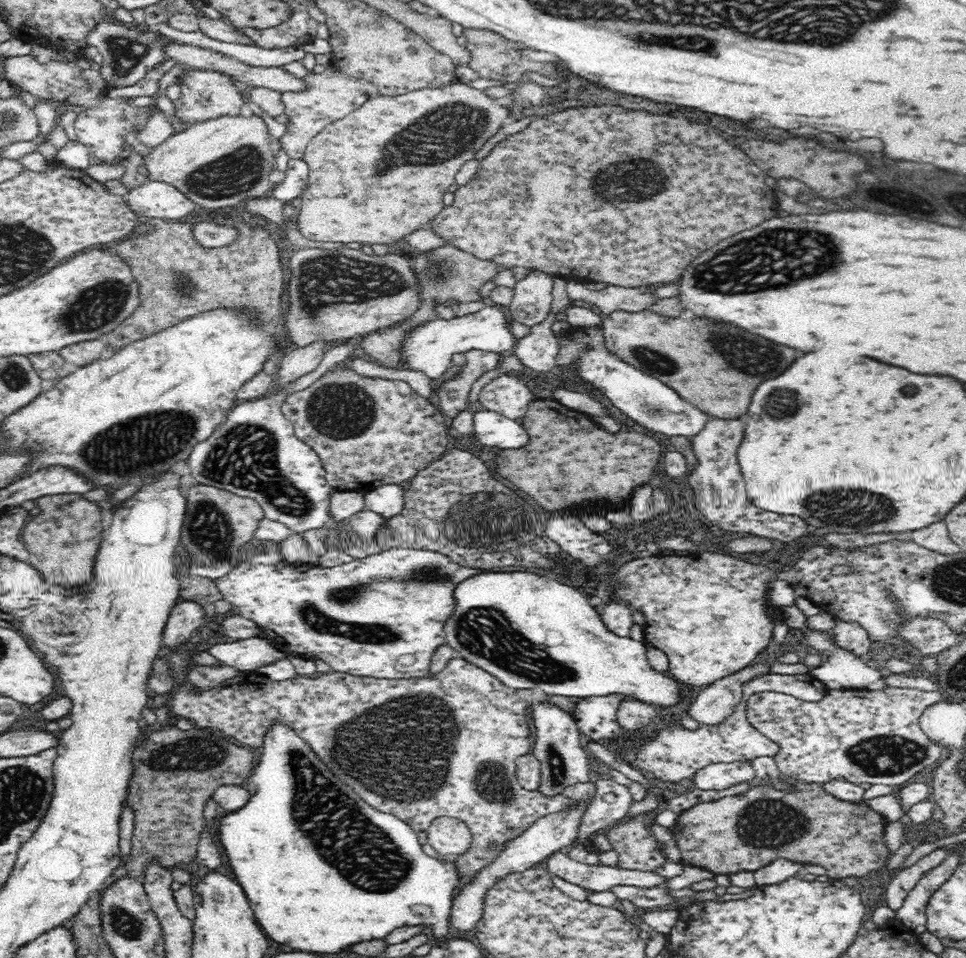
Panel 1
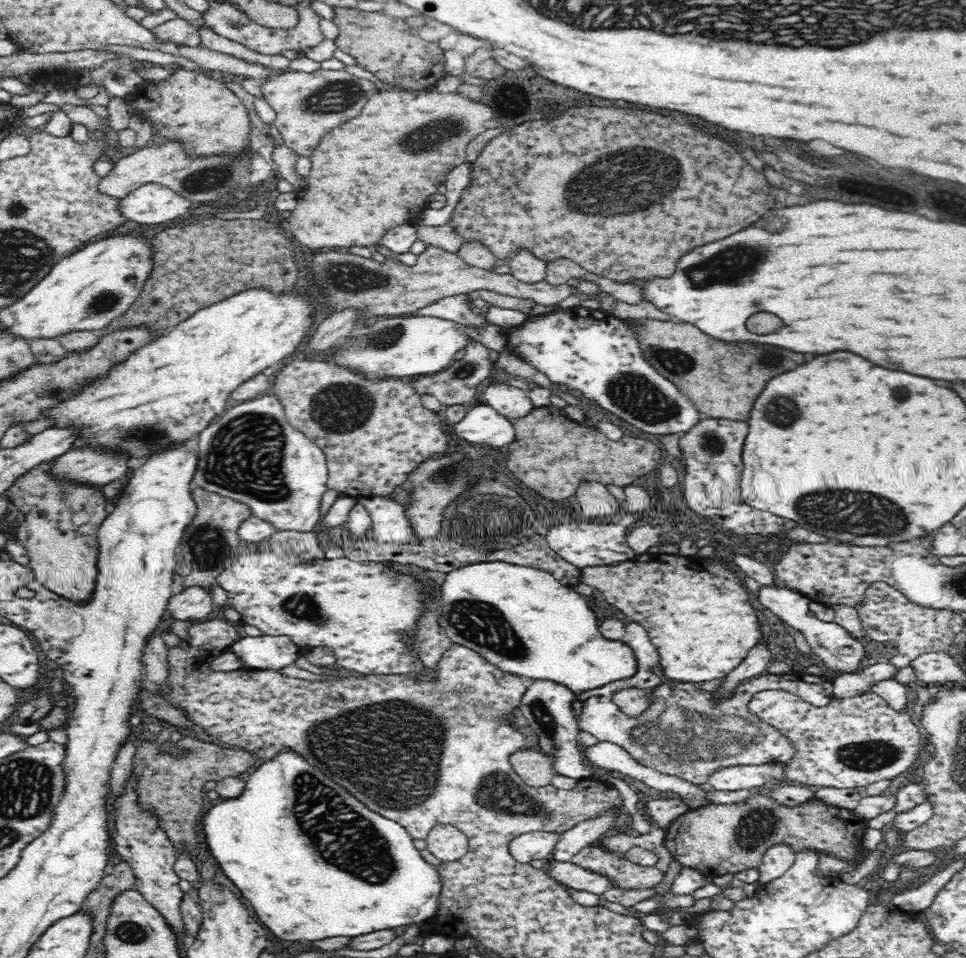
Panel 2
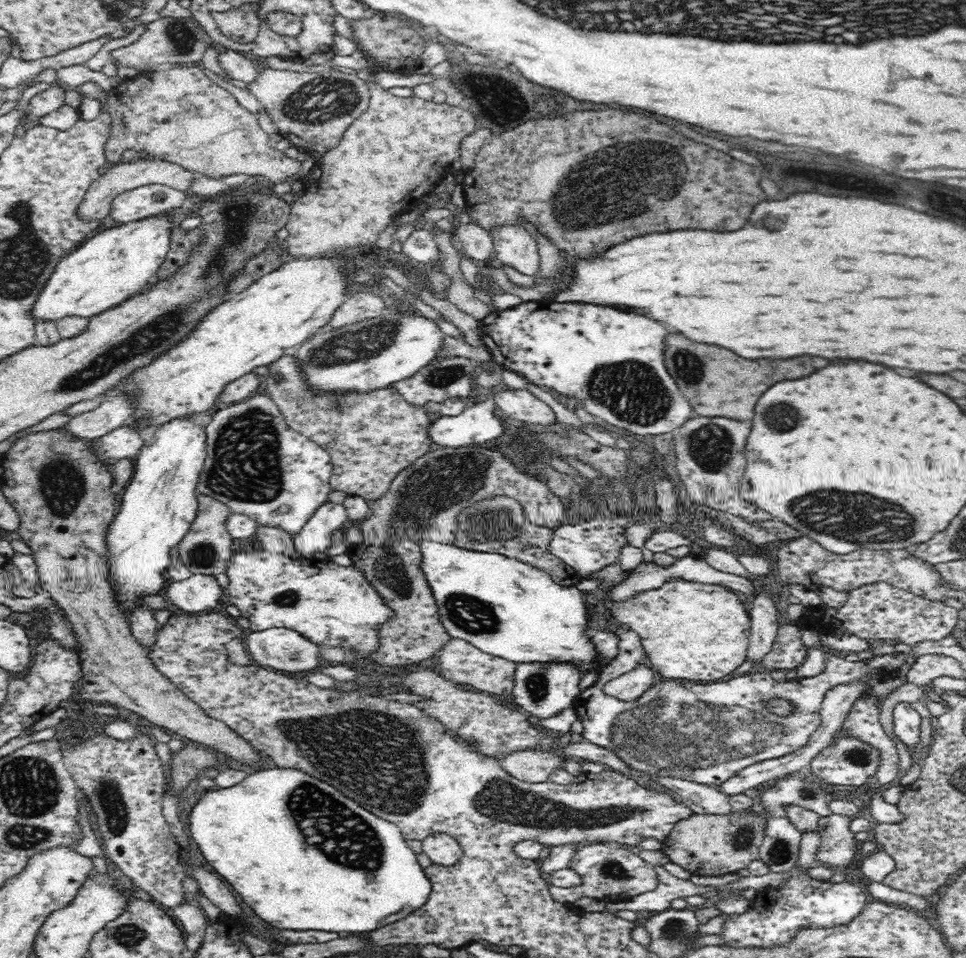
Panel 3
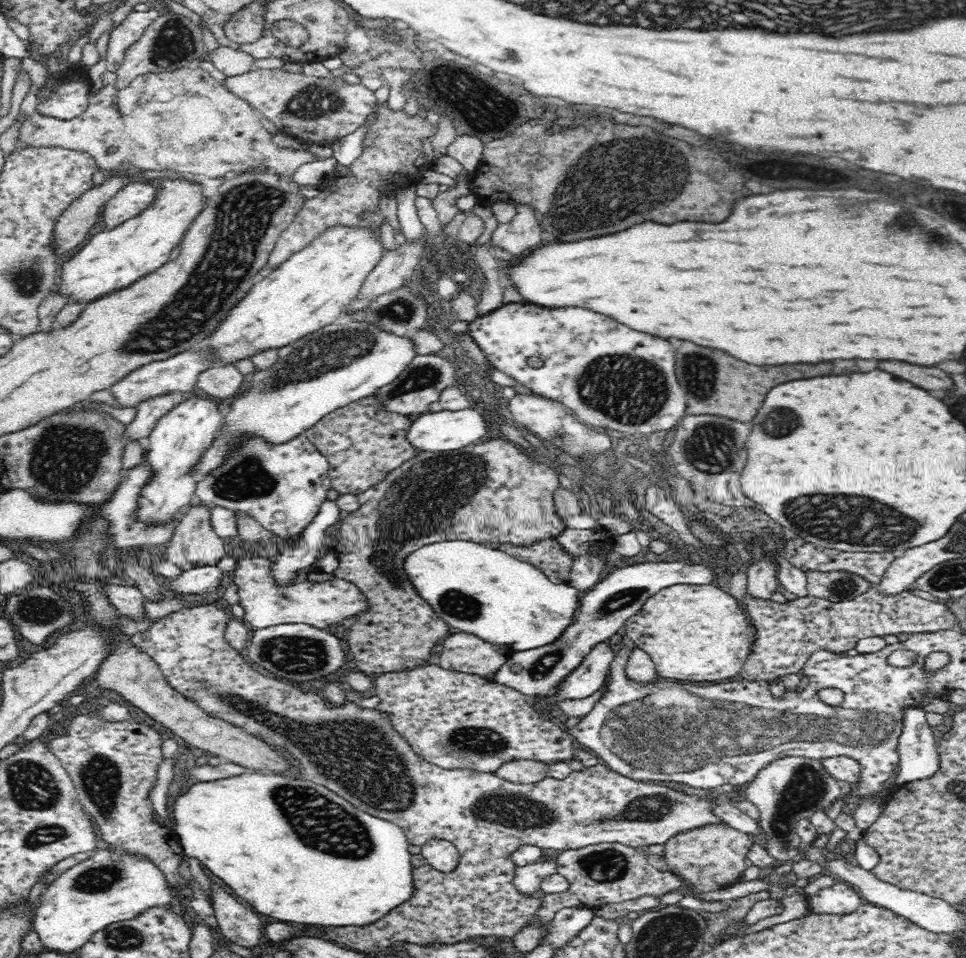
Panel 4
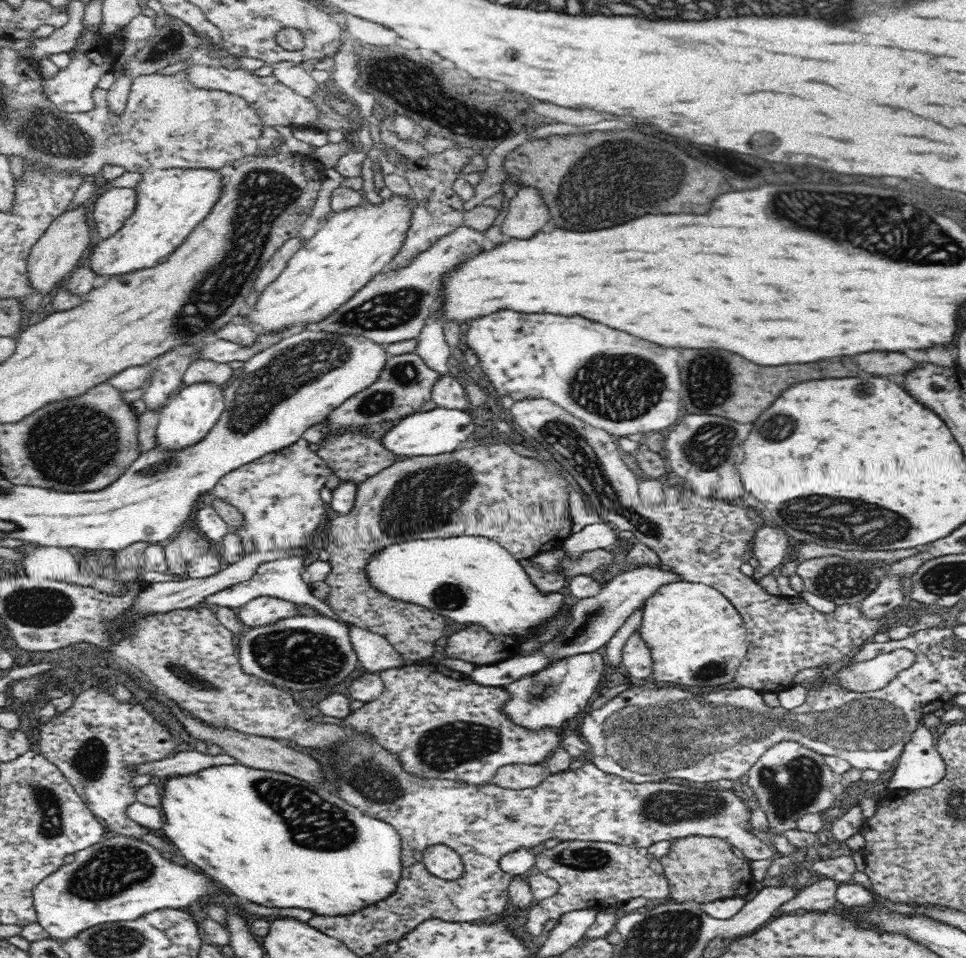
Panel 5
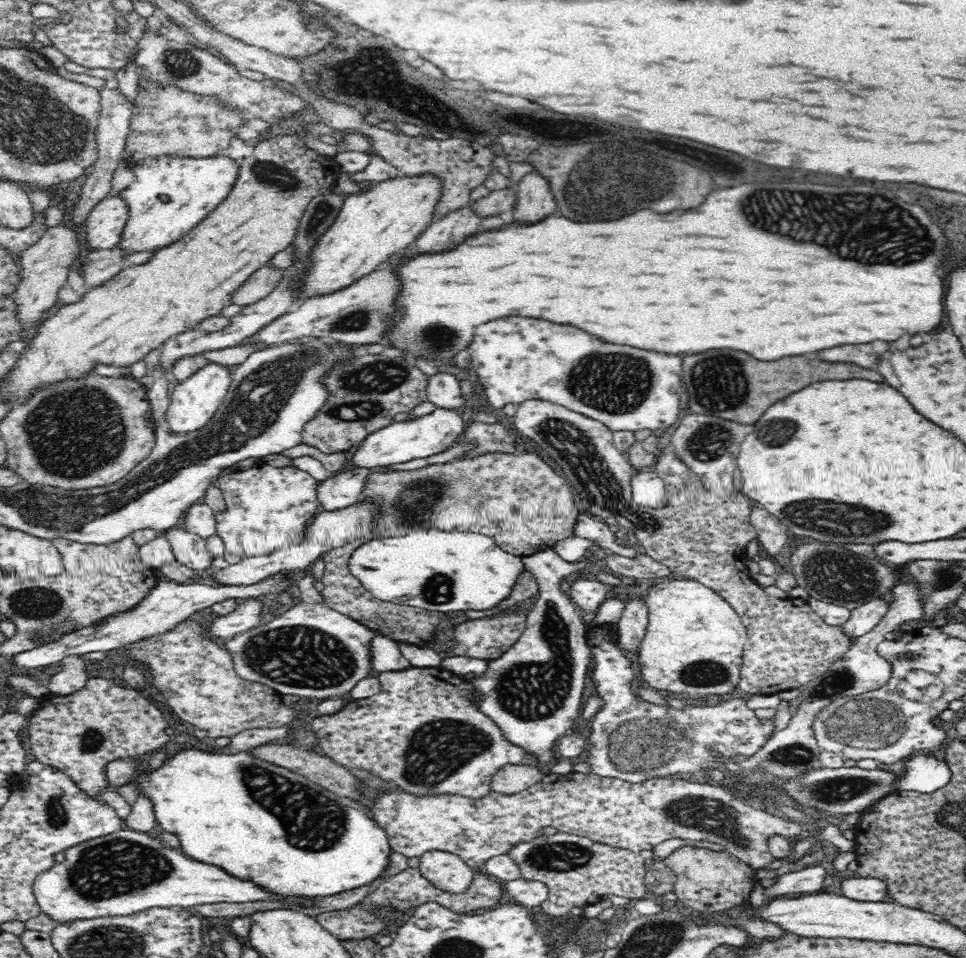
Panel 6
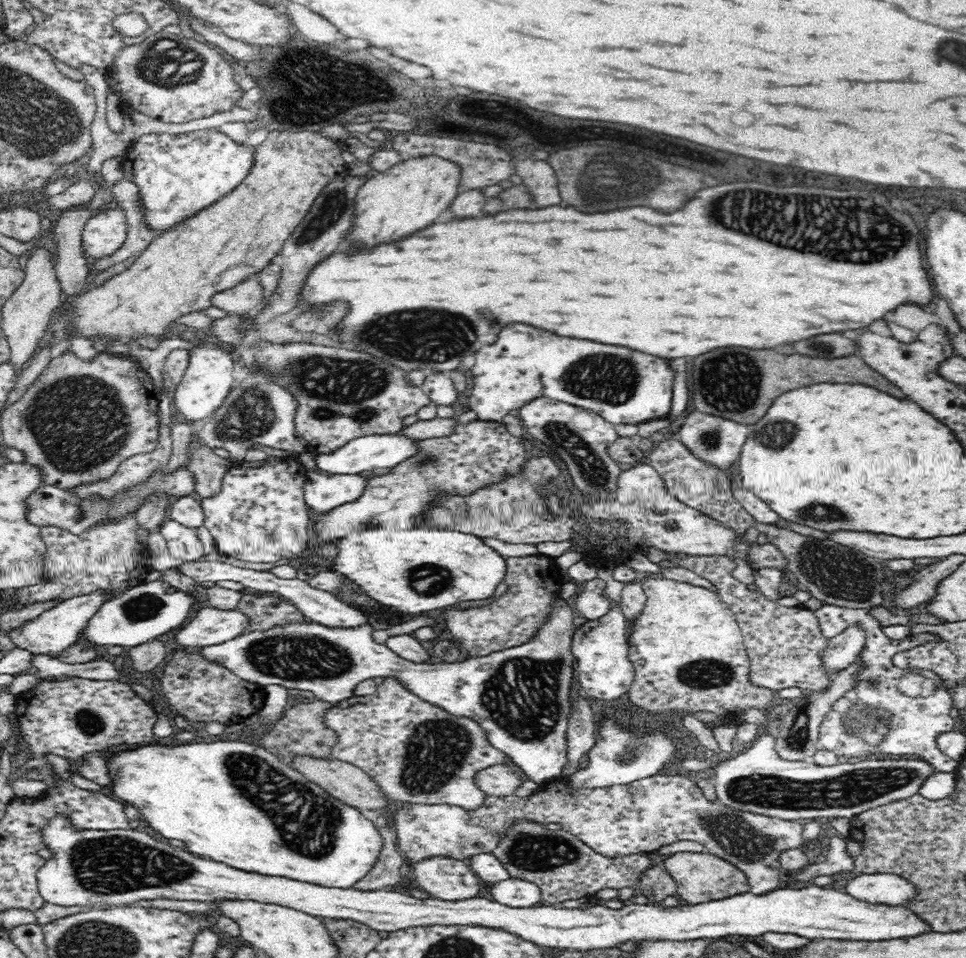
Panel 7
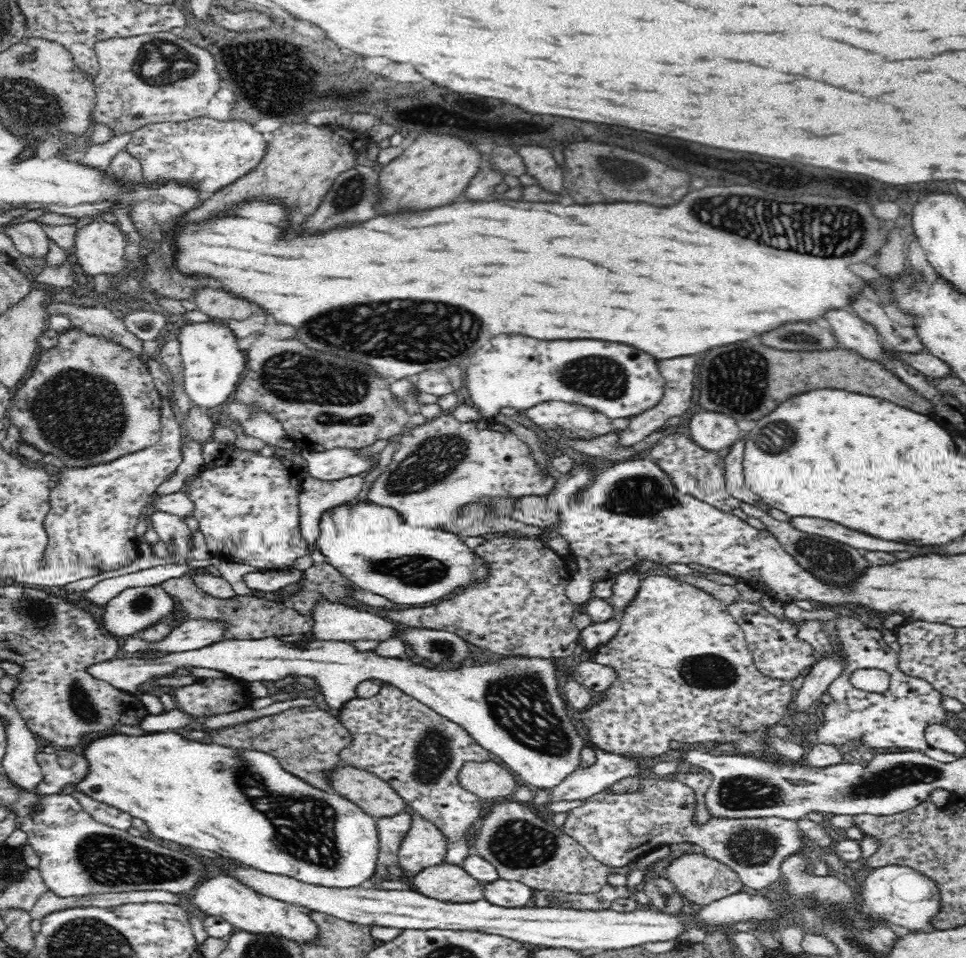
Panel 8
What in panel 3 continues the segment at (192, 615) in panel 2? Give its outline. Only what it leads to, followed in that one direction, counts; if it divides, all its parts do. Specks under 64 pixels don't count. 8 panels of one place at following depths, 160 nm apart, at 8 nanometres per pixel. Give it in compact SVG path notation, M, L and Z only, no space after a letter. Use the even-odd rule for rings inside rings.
M192 575L186 580L174 581L164 590L162 596L170 606L187 614L206 613L216 609L224 590L214 576Z

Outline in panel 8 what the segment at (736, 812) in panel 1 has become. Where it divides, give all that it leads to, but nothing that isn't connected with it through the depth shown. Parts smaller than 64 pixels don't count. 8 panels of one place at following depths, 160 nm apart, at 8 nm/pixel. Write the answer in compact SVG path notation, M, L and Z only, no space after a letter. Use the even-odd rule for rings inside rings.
M702 853L684 854L676 858L665 870L665 877L676 887L683 902L707 905L719 898L745 889L740 876L732 867Z

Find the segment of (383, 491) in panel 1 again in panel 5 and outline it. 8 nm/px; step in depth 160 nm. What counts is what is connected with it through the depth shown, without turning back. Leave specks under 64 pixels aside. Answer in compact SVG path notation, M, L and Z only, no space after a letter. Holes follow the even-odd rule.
M456 535L393 545L371 559L368 575L372 585L392 597L422 605L458 624L481 626L494 636L510 636L520 643L540 638L566 606L564 594L542 592L509 550L479 536Z

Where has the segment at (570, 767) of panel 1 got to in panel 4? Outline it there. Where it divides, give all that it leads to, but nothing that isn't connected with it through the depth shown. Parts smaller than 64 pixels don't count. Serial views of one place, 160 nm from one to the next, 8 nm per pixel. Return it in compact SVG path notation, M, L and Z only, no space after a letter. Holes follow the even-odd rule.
M649 562L627 565L613 570L606 578L589 589L579 601L575 621L563 636L552 645L539 649L511 653L508 662L500 668L492 681L509 686L530 698L553 698L560 694L560 686L582 664L584 658L597 642L610 639L616 632L623 631L627 618L634 616L653 594L674 585L715 585L720 574L704 564L688 562Z

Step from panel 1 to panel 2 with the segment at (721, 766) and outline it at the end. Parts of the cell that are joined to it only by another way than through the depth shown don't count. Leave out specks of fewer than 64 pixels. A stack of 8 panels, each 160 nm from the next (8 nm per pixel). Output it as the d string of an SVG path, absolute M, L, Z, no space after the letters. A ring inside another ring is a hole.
M784 763L724 766L712 772L707 783L714 790L733 791L750 789L755 786L767 787L774 781L784 781Z

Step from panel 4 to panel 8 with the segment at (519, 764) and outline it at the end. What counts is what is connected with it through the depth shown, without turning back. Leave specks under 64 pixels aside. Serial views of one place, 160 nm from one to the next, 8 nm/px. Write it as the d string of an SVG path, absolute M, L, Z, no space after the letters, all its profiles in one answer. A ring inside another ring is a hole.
M494 761L468 762L460 772L460 784L488 803L492 799L510 796L517 790L514 774Z

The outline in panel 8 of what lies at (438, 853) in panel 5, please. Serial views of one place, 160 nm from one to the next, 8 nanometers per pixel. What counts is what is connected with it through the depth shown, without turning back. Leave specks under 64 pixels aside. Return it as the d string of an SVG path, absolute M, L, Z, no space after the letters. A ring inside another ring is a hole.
M456 863L427 866L414 874L414 890L446 902L474 902L484 898L484 889L463 867Z

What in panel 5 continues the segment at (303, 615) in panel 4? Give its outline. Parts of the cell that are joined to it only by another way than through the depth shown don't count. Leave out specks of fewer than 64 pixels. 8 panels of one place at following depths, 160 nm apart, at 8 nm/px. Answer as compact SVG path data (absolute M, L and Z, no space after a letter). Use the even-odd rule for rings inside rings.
M260 595L240 607L237 610L237 615L238 619L240 619L240 621L242 621L242 623L244 623L248 628L256 628L259 626L268 626L274 622L283 621L286 618L302 616L302 610L306 612L306 608L302 608L300 603L295 603L270 595Z

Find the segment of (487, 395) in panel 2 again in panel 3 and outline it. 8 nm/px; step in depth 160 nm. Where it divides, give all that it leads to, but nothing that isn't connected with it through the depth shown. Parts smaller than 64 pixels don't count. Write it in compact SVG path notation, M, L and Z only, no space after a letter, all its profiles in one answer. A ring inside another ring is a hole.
M501 387L494 389L492 396L499 413L504 417L542 426L556 422L555 413L550 406L532 396L526 389Z

